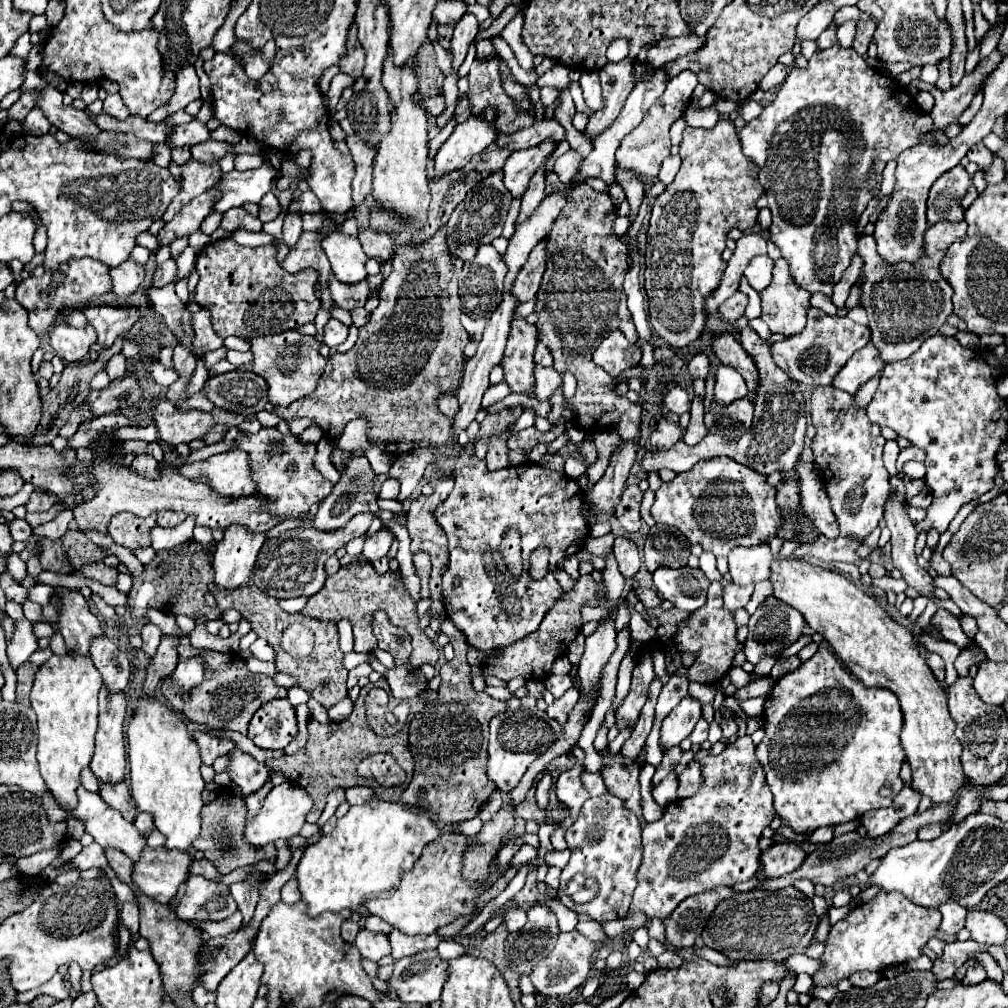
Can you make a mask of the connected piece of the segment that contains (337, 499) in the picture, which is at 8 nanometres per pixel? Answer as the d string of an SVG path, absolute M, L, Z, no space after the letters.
M355 457L349 461L349 465L345 467L347 473L341 475L339 483L335 483L331 495L327 499L321 501L319 505L319 511L315 515L315 521L313 525L317 529L323 529L323 531L335 531L339 527L343 527L347 521L351 521L351 517L355 517L357 513L363 513L363 511L369 511L369 513L375 513L379 509L377 505L377 497L371 493L371 487L373 487L373 481L375 481L375 473L367 461L367 457Z

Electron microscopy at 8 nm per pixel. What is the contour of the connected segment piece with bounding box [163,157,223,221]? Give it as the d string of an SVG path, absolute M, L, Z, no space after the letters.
M193 157L189 161L185 161L185 165L181 169L183 169L181 171L183 185L181 185L179 195L167 207L167 211L163 215L165 221L171 221L175 217L175 213L181 211L183 205L187 205L191 199L195 199L201 193L205 193L207 189L211 189L223 175L219 163L201 163Z

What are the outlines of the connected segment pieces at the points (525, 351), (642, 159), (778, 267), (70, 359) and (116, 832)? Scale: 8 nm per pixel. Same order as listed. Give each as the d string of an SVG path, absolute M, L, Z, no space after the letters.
M513 319L503 357L503 369L507 385L517 393L533 391L535 387L535 377L533 377L535 345L537 345L535 325L529 325L525 319Z
M683 71L677 77L673 77L665 89L665 93L659 97L659 101L649 109L649 113L645 115L645 119L641 121L641 125L637 129L633 129L633 133L629 133L623 141L621 147L617 149L617 165L623 169L635 169L639 175L647 175L647 177L655 177L661 169L663 159L671 153L671 141L669 141L669 127L685 113L693 89L697 87L697 77L691 71Z
M775 261L773 281L761 293L763 321L769 325L771 333L783 333L785 337L799 333L805 327L805 313L809 309L809 293L789 285L787 261Z
M57 323L49 331L49 343L65 363L81 363L95 341L97 333L91 325L75 329L67 323Z
M79 787L77 795L79 805L69 815L79 817L85 823L87 833L91 833L101 847L117 847L125 851L127 857L137 861L141 849L147 845L147 837L141 837L141 833L137 833L137 827L125 821L121 813L111 809L99 797L99 793L89 793L87 789Z

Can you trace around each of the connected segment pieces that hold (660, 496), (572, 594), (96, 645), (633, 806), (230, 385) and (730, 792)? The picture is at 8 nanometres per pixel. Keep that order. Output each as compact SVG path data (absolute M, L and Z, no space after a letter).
M713 457L699 461L691 471L677 473L673 481L655 491L651 517L681 531L687 541L699 543L715 557L727 557L733 547L751 547L775 535L781 523L781 511L775 503L775 487L763 475L729 459Z
M583 575L577 579L575 587L561 595L561 599L557 601L557 605L553 605L553 609L549 609L549 613L545 615L545 621L541 621L537 633L531 633L529 637L517 641L515 645L509 645L509 649L501 649L501 655L489 665L485 667L483 671L487 675L493 675L497 679L503 679L503 681L511 681L515 677L525 677L525 679L545 679L551 671L551 665L557 657L563 655L563 649L567 649L567 643L571 643L583 621L581 621L581 609L583 605L591 605L591 607L597 607L599 601L597 601L597 585L595 581L591 579L591 575Z
M107 637L95 639L91 645L91 659L103 677L103 687L123 691L129 681L129 659Z
M609 747L601 751L603 767L601 777L609 789L609 793L625 799L625 807L631 809L641 825L645 825L645 819L641 815L641 795L639 795L639 765L637 761L621 761L619 755L609 755Z
M247 369L215 375L207 381L203 391L215 407L241 415L255 415L263 411L267 403L265 379Z
M739 737L717 757L705 757L701 761L701 775L703 785L693 797L669 803L659 821L647 823L643 827L643 863L637 873L637 889L633 893L629 915L643 911L647 919L665 919L685 897L703 893L715 885L749 881L759 871L759 839L763 829L773 821L775 809L771 791L765 783L765 773L755 757L755 745L751 737Z

